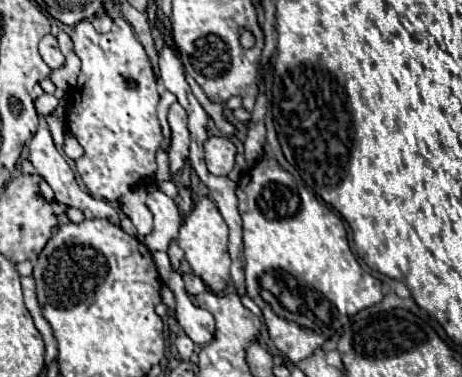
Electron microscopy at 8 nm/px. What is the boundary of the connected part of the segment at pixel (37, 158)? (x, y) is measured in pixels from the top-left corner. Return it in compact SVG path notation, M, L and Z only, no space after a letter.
M39 116L39 120L41 120L41 122L39 122L39 130L37 130L37 134L33 136L33 140L31 140L31 144L29 144L29 160L33 162L33 166L37 168L37 172L43 176L43 180L53 188L55 200L57 200L57 202L63 202L63 204L67 204L67 206L81 208L85 219L107 218L119 226L120 219L118 213L109 203L104 200L96 200L79 188L78 183L75 182L75 176L73 176L73 170L69 168L69 164L65 162L63 154L61 154L61 152L55 148L55 144L53 144L53 138L51 138L49 128L47 128L47 124L45 124L45 116Z

